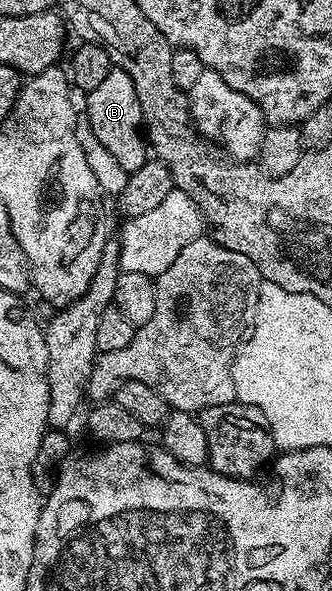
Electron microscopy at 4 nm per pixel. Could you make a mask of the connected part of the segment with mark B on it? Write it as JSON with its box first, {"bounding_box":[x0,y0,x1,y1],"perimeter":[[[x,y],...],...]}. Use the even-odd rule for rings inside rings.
{"bounding_box":[83,67,151,173],"perimeter":[[[113,67],[103,78],[97,89],[91,90],[84,97],[83,115],[91,122],[91,130],[95,130],[95,138],[103,142],[103,147],[119,161],[119,166],[129,173],[139,170],[145,161],[150,159],[151,152],[147,147],[147,137],[143,131],[141,107],[135,94],[135,82],[131,82],[131,74],[122,68]]]}

